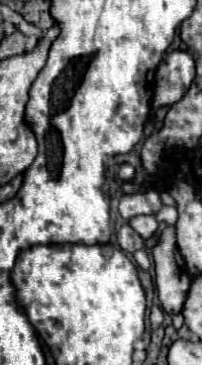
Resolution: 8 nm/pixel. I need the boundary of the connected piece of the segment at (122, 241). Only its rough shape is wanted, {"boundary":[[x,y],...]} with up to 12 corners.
{"boundary":[[129,224],[117,232],[125,252],[143,248],[143,238]]}

